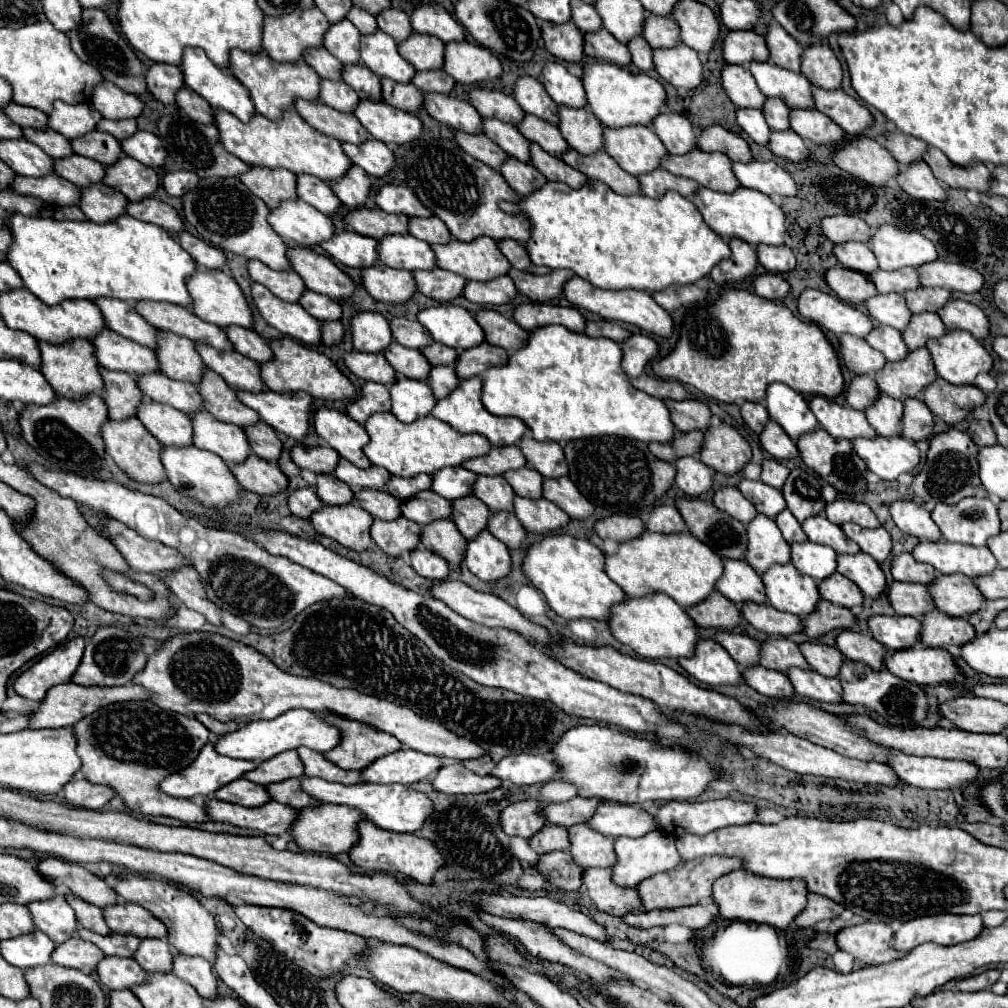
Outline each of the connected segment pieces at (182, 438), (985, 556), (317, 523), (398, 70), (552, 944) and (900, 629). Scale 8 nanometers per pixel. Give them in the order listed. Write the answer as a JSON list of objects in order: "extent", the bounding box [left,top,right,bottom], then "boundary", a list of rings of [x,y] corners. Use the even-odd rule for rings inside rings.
[{"extent":[138,399,194,447],"boundary":[[[146,399],[142,407],[138,407],[138,419],[164,447],[194,445],[194,431],[190,417],[182,415],[180,411],[174,411],[174,407],[166,407]]]},{"extent":[912,539,998,579],"boundary":[[[946,539],[934,543],[922,541],[916,545],[912,555],[920,563],[934,565],[942,575],[962,573],[970,579],[990,575],[998,567],[988,547],[966,547],[960,543],[950,543]]]},{"extent":[310,503,374,551],"boundary":[[[354,503],[322,507],[310,517],[310,523],[320,535],[330,537],[352,551],[368,551],[374,545],[370,537],[374,517]]]},{"extent":[362,33,416,83],"boundary":[[[386,33],[362,37],[362,61],[378,77],[388,77],[396,83],[412,83],[416,69],[398,53],[398,45]]]},{"extent":[478,913,622,979],"boundary":[[[480,913],[478,915],[488,927],[496,929],[500,935],[504,937],[510,937],[514,941],[518,941],[530,955],[538,957],[538,959],[546,959],[546,961],[554,961],[554,963],[562,963],[562,965],[568,965],[568,967],[574,967],[578,971],[586,971],[588,975],[594,975],[594,979],[610,979],[610,977],[622,977],[620,973],[614,973],[610,967],[606,967],[604,963],[598,963],[590,957],[584,957],[580,955],[578,951],[570,951],[570,947],[566,947],[564,943],[558,943],[558,939],[554,939],[544,925],[540,923],[532,923],[532,921],[518,921],[518,919],[504,919],[504,917],[496,917],[496,915],[488,915],[488,913]]]},{"extent":[868,615,922,651],"boundary":[[[876,615],[870,617],[868,625],[872,637],[884,643],[888,651],[902,651],[914,647],[920,641],[920,633],[922,633],[922,623],[914,617]]]}]

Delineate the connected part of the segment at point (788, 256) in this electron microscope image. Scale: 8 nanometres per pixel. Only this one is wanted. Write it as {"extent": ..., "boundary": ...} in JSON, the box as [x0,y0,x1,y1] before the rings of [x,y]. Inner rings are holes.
{"extent":[758,247,796,273],"boundary":[[[758,247],[758,261],[770,273],[788,273],[796,267],[796,257],[790,247]]]}

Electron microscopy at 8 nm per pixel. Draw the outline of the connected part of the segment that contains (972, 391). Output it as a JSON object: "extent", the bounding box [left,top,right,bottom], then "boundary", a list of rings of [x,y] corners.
{"extent":[924,379,986,425],"boundary":[[[936,379],[926,387],[924,403],[948,425],[958,425],[974,407],[982,407],[986,403],[986,395],[974,385],[952,385],[944,379]]]}

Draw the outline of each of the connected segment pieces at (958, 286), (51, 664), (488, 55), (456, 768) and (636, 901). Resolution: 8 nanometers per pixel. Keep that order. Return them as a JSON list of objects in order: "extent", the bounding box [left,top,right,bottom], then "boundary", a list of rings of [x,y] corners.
[{"extent":[918,261,984,293],"boundary":[[[948,261],[928,263],[918,269],[918,275],[922,287],[942,287],[960,293],[978,293],[984,287],[984,277],[978,271]]]},{"extent":[14,637,84,701],"boundary":[[[74,637],[54,651],[46,653],[40,661],[28,667],[20,677],[14,681],[14,691],[26,699],[40,701],[44,699],[46,691],[60,683],[70,683],[76,667],[80,665],[84,653],[84,639]]]},{"extent":[444,41,502,85],"boundary":[[[462,41],[446,45],[444,71],[462,85],[476,85],[498,79],[502,75],[502,63],[486,47]]]},{"extent":[430,763,502,795],"boundary":[[[456,763],[440,767],[430,783],[440,793],[458,795],[458,793],[486,793],[492,791],[492,787],[498,787],[502,781],[490,775],[480,777],[474,771],[466,769],[464,765]]]},{"extent":[582,869,644,915],"boundary":[[[586,869],[582,873],[582,883],[588,889],[594,905],[608,915],[626,915],[644,911],[636,889],[618,887],[610,879],[610,869]]]}]

